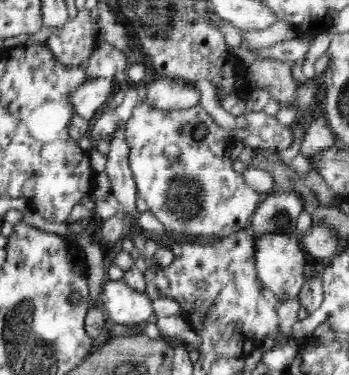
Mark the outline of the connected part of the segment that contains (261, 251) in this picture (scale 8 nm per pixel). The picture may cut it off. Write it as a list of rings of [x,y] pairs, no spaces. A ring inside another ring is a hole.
[[[254,234],[253,238],[256,239],[256,268],[258,278],[263,282],[263,285],[275,293],[283,302],[286,300],[294,300],[299,297],[300,291],[303,289],[305,283],[304,279],[304,251],[300,249],[299,239],[293,234],[266,234],[258,237]]]

